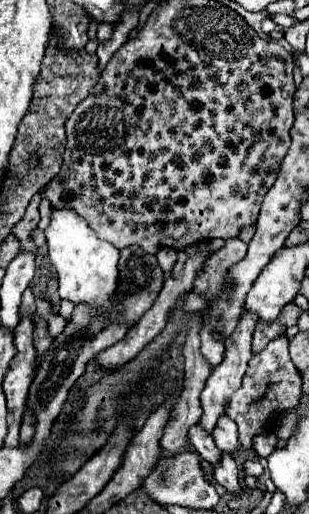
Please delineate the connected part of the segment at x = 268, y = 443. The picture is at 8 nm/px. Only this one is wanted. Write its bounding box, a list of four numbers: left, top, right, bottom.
[254,433,278,457]

